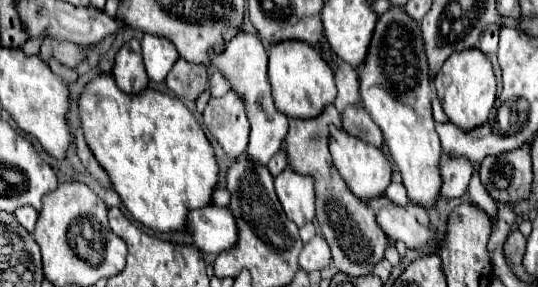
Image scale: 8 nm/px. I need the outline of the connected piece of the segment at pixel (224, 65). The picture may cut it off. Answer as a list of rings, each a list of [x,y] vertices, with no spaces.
[[[241,32],[241,34],[237,34],[237,38],[233,38],[227,44],[227,48],[221,54],[217,54],[217,58],[213,58],[213,68],[221,70],[231,80],[231,88],[241,90],[241,94],[245,94],[249,120],[251,120],[251,124],[255,124],[255,126],[251,126],[247,156],[255,164],[267,164],[269,158],[273,154],[277,154],[281,148],[281,138],[285,136],[285,130],[287,130],[287,116],[283,112],[279,112],[277,106],[273,104],[273,94],[271,94],[269,80],[267,80],[265,44],[257,36]]]

